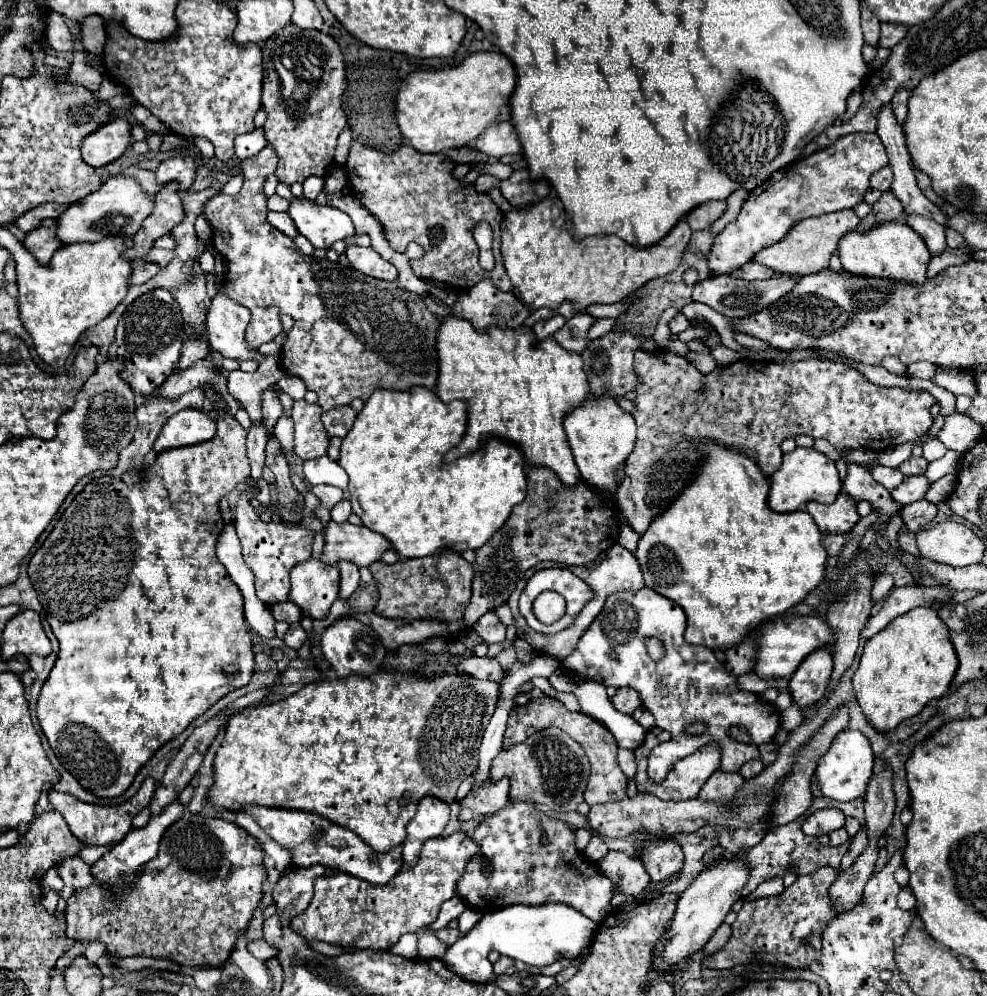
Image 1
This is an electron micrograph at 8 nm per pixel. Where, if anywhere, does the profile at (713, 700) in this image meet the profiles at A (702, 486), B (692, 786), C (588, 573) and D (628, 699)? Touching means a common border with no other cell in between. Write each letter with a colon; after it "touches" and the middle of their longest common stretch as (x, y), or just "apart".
A: touches (684, 616)
B: touches (688, 755)
C: touches (616, 593)
D: touches (633, 689)

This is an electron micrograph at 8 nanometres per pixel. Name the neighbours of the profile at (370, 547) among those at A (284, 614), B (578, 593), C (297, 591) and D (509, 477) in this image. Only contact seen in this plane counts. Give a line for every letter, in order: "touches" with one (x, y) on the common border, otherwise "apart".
A: apart
B: apart
C: touches (327, 563)
D: touches (379, 533)

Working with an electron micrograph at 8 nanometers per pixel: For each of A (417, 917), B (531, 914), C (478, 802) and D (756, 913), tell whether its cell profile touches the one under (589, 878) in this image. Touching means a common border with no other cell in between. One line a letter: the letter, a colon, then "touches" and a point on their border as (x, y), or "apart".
A: touches (467, 863)
B: touches (544, 903)
C: touches (499, 810)
D: apart

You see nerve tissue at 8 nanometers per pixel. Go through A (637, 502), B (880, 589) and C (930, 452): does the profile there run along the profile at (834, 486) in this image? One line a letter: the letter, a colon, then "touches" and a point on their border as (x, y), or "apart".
A: touches (780, 466)
B: apart
C: apart

